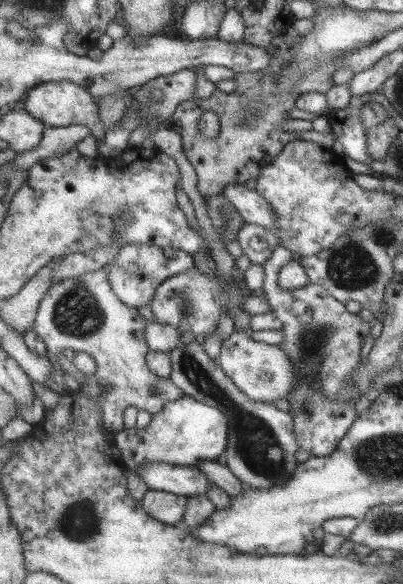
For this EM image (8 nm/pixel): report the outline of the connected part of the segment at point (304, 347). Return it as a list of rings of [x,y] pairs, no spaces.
[[[279,244],[263,265],[265,277],[261,289],[271,313],[283,322],[284,340],[279,346],[290,356],[298,374],[298,383],[288,395],[298,446],[310,452],[311,457],[329,456],[357,417],[354,405],[358,397],[352,395],[354,399],[348,403],[334,398],[348,386],[352,370],[358,368],[362,343],[366,336],[371,336],[371,327],[358,313],[347,311],[345,304],[336,300],[324,286],[309,282],[297,289],[280,289],[279,272],[290,260],[293,260],[293,252]]]

